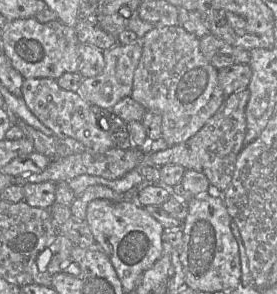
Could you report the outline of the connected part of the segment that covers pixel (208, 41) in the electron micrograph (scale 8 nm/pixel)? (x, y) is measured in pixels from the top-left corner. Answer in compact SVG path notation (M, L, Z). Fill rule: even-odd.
M211 34L199 39L201 53L217 70L231 65L249 64L249 50L229 45Z

